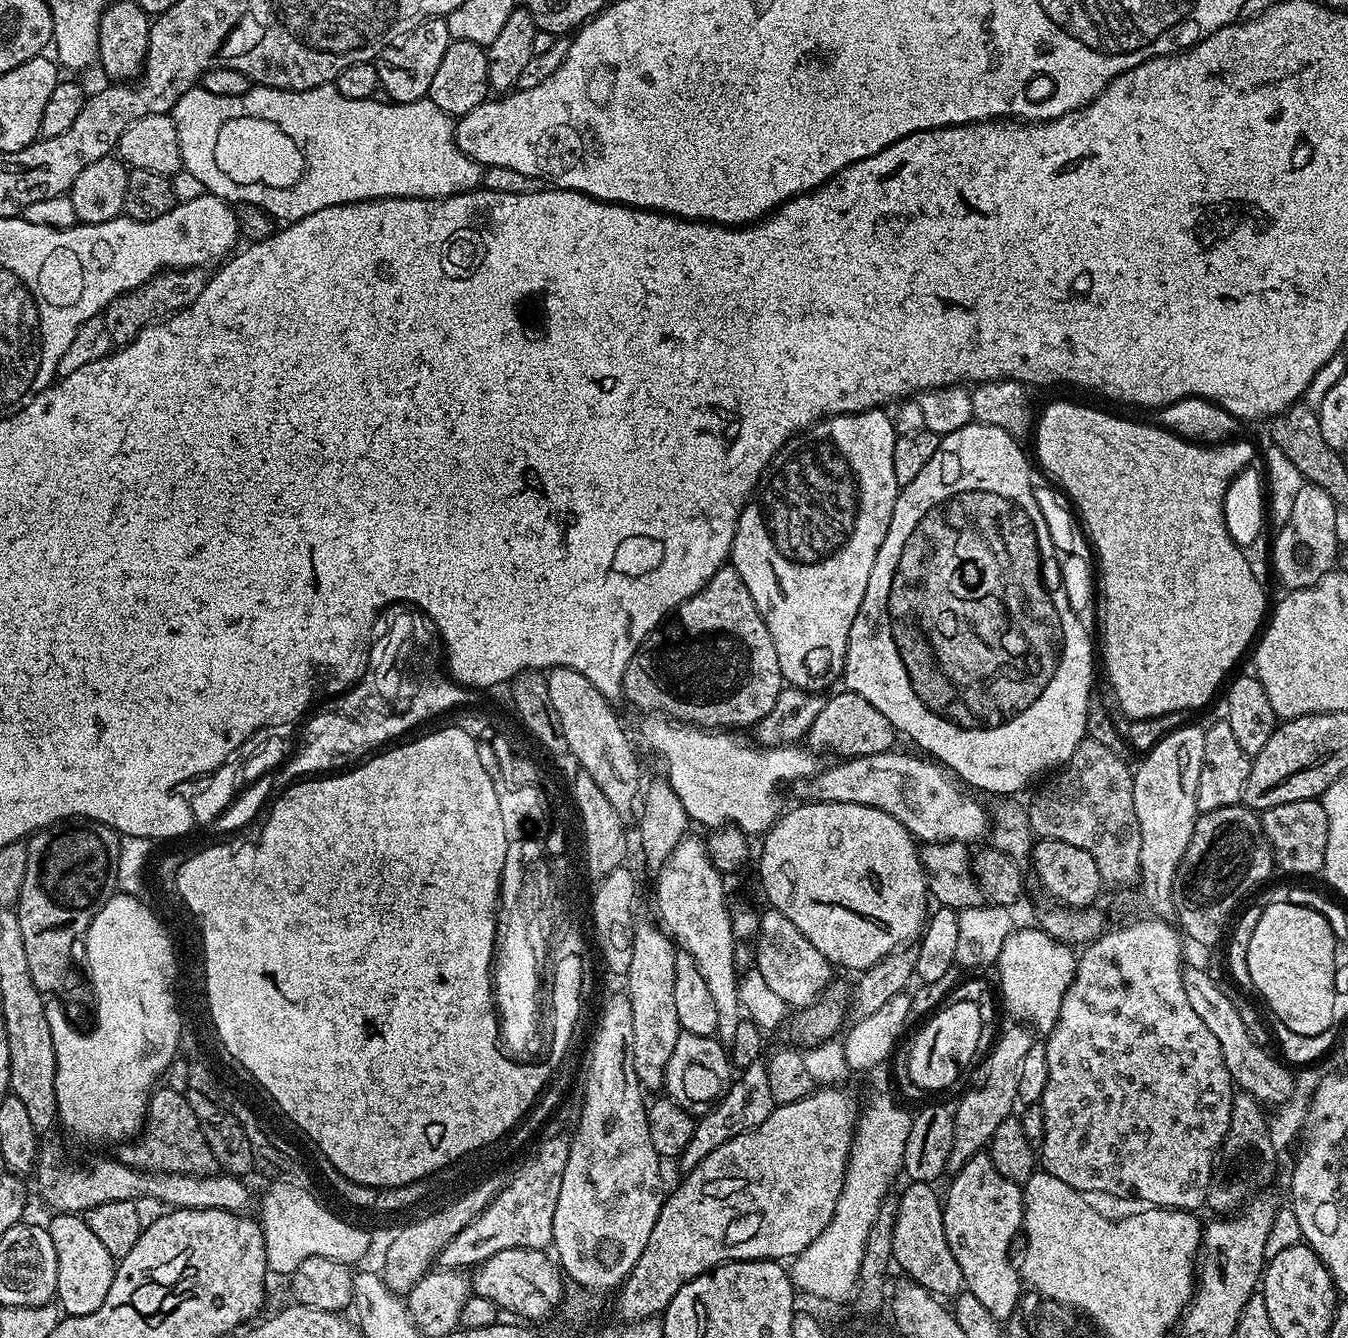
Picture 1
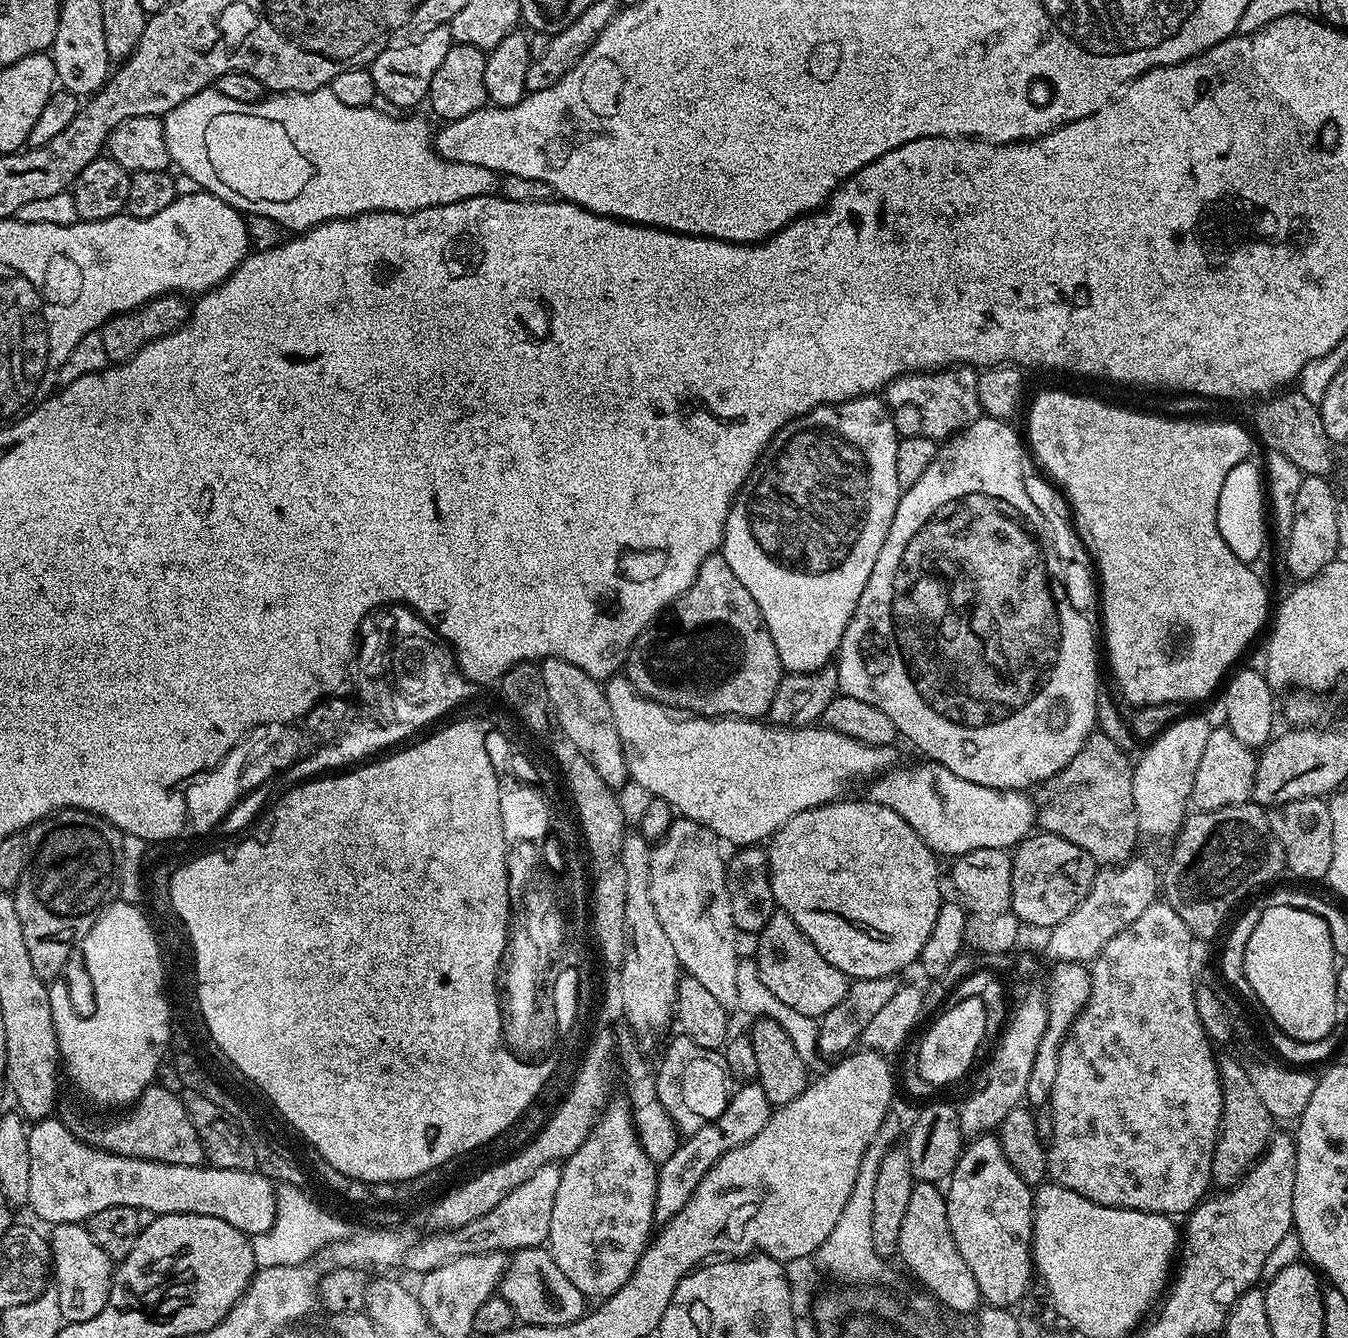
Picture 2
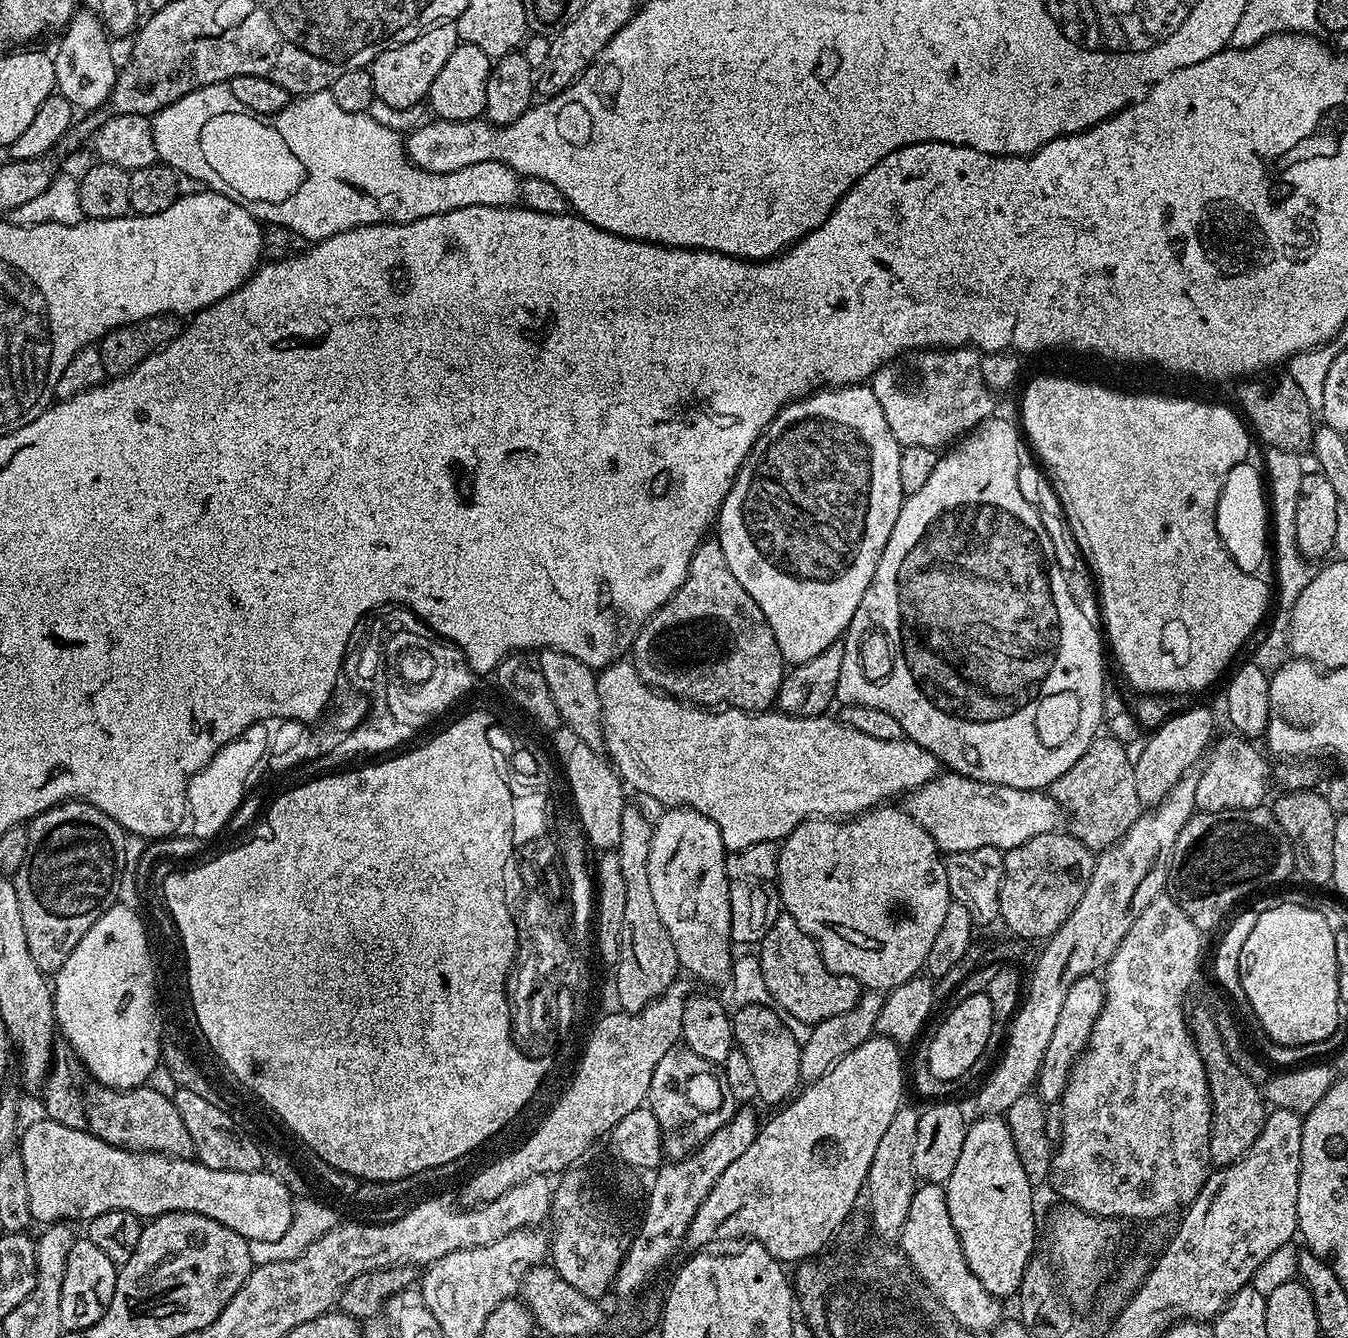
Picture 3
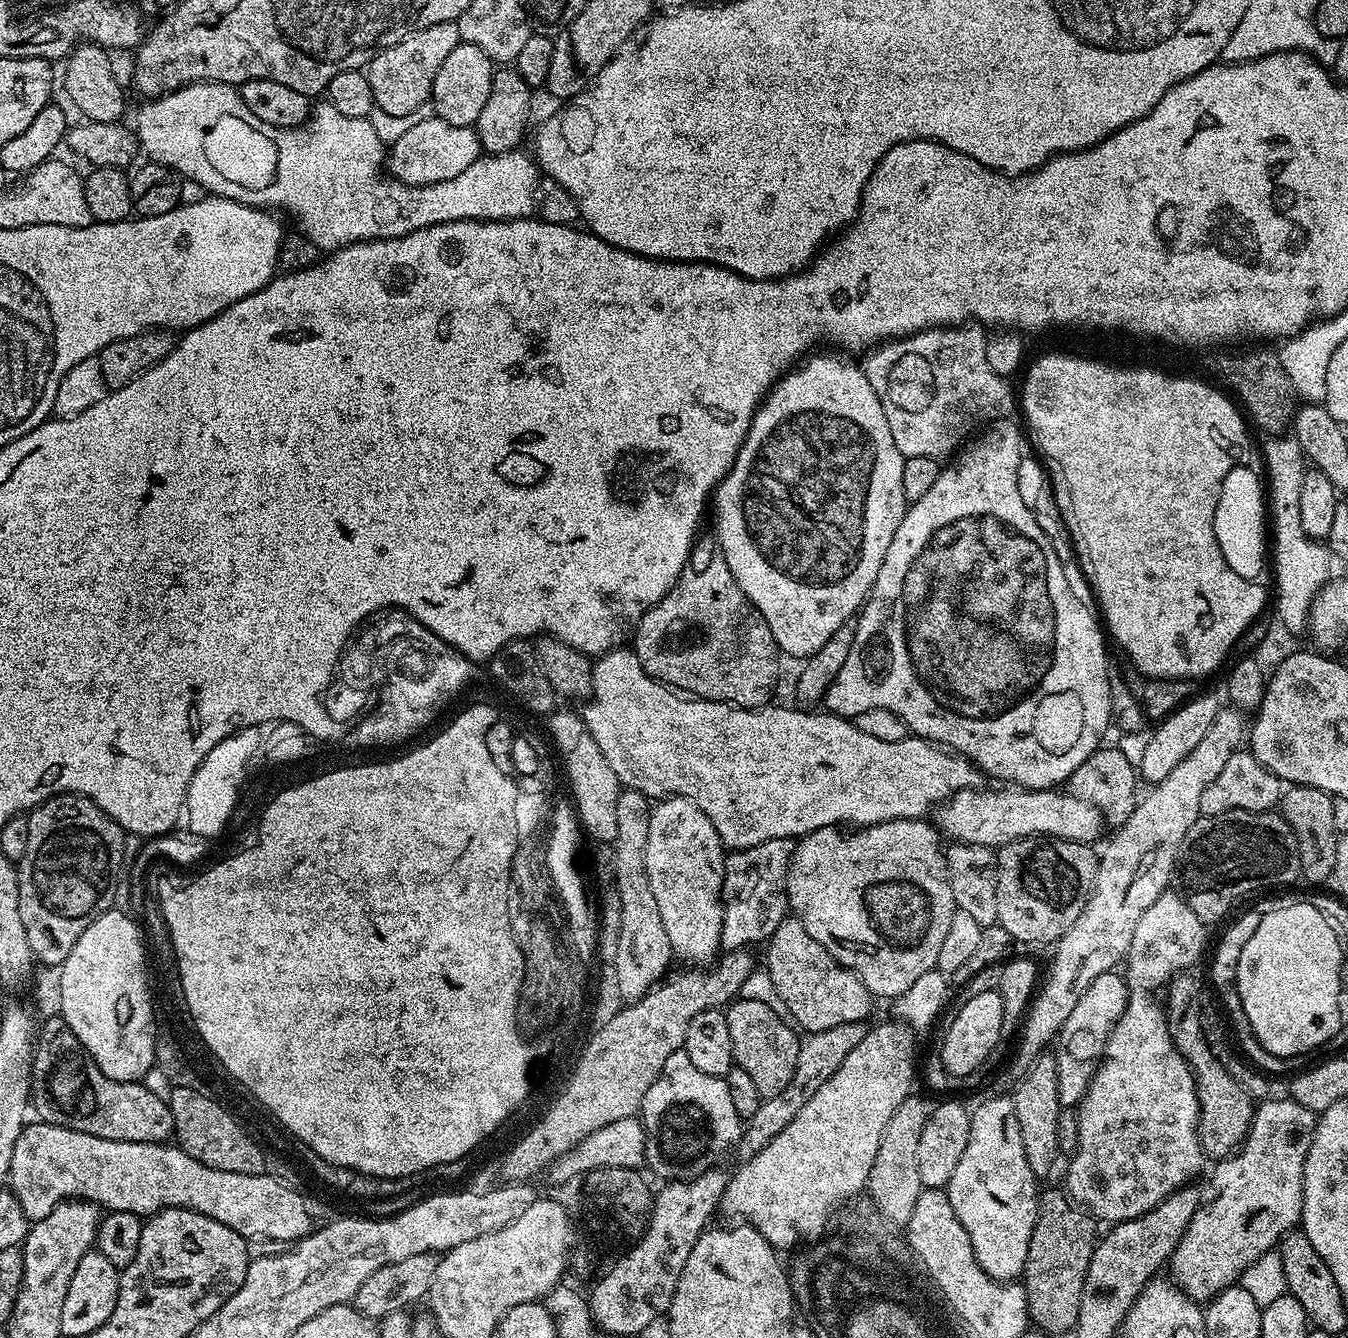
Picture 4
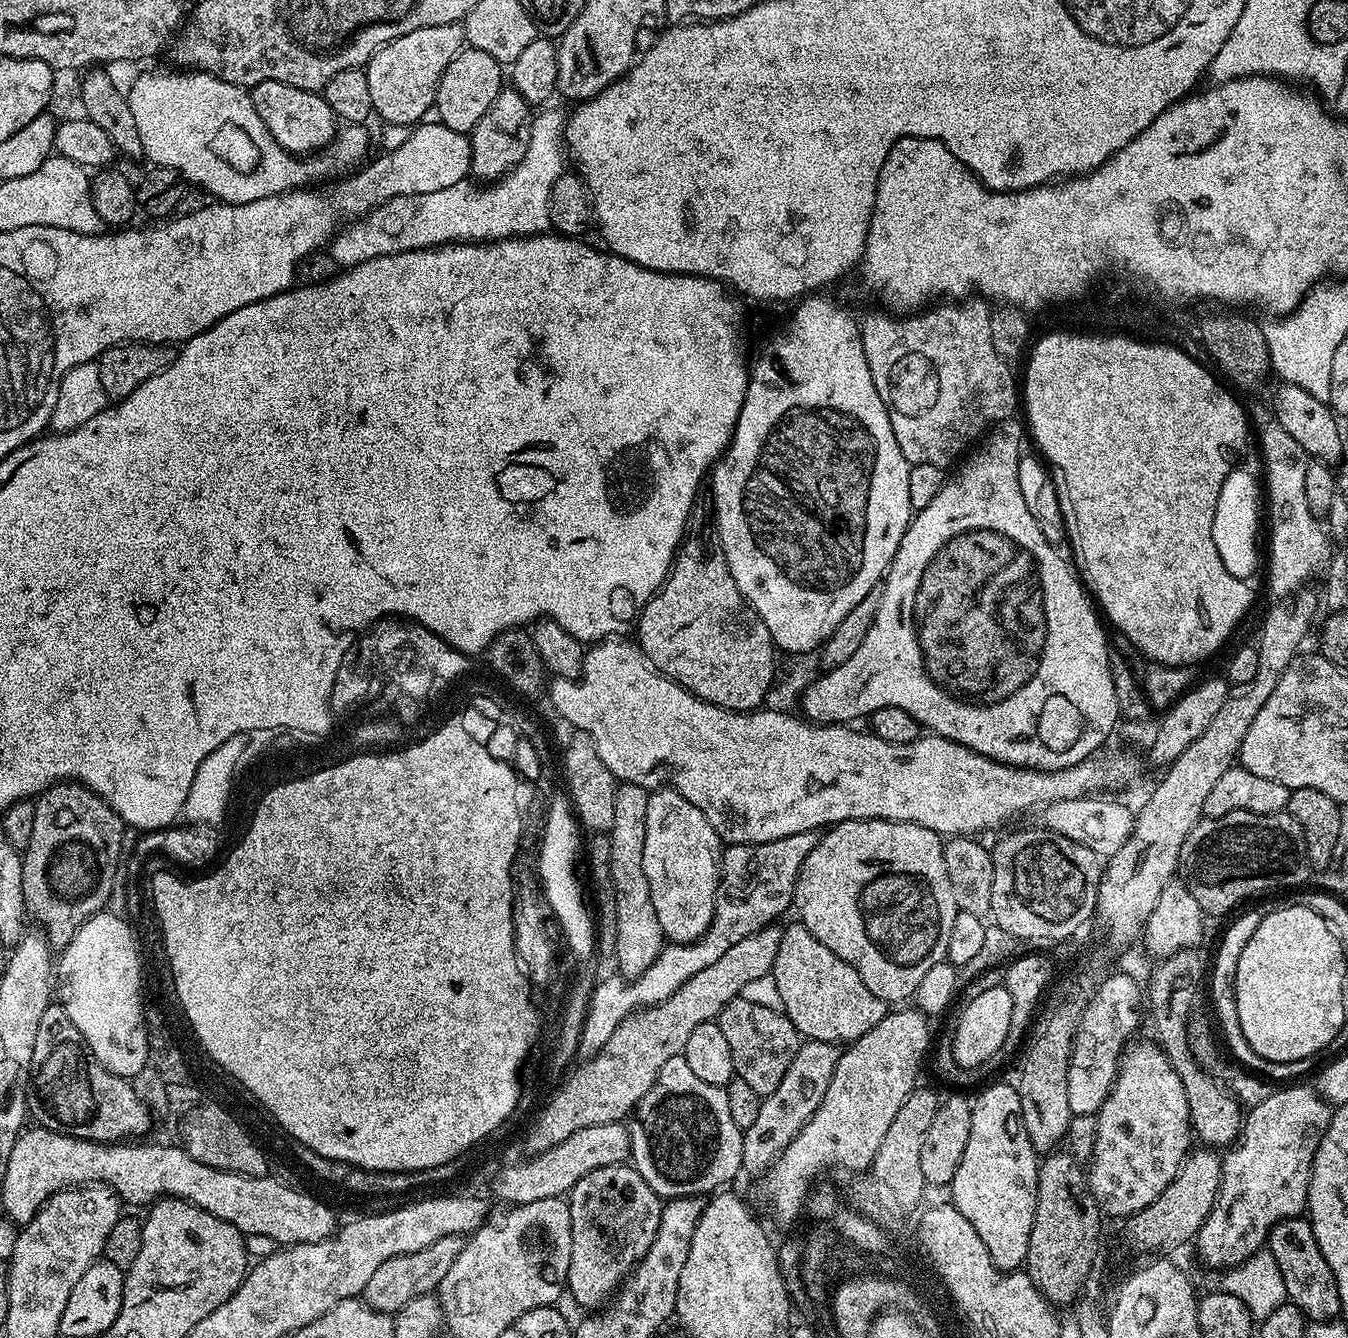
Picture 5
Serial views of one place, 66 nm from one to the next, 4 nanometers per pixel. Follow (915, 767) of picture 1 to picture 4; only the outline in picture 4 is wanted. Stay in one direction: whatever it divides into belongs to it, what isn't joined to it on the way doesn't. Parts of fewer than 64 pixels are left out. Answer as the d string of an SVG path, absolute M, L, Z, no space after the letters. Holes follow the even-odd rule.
M980 786L958 790L935 809L935 827L949 841L997 850L1015 840L1029 838L1073 840L1092 846L1100 831L1106 828L1105 817L1099 809L1090 802L1069 795L1067 791L1047 788L1025 790L1019 786L1001 788L1004 788L1001 792L983 792Z

